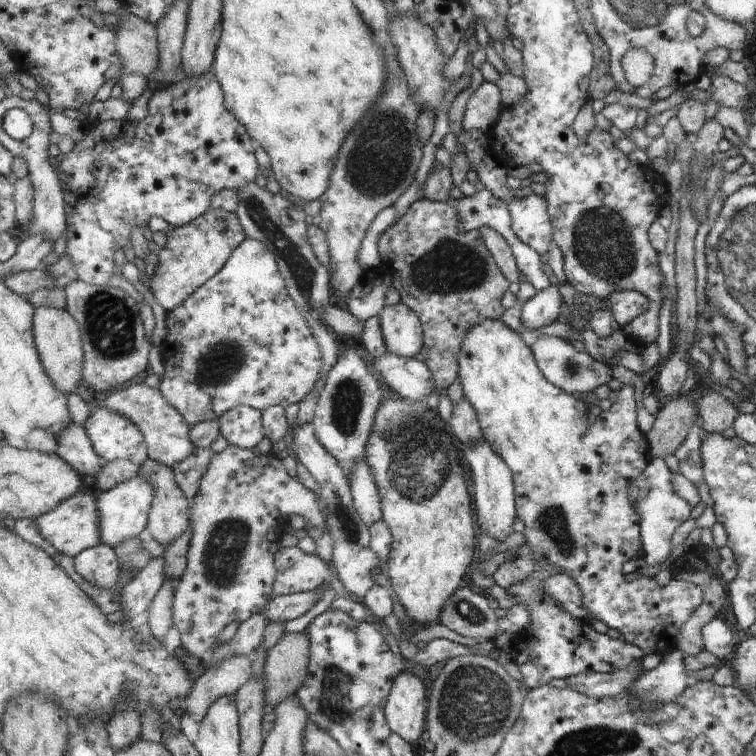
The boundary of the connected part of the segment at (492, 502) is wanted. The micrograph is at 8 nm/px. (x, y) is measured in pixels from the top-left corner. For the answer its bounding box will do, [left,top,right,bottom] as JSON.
[462,439,518,542]

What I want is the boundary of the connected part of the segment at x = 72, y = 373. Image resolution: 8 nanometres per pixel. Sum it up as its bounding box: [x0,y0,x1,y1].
[34,305,85,396]

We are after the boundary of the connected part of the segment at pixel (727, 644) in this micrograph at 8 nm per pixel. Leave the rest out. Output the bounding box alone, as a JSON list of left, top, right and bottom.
[699,618,735,661]

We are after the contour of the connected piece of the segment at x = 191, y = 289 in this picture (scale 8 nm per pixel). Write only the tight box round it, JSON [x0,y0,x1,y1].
[149,209,248,313]

